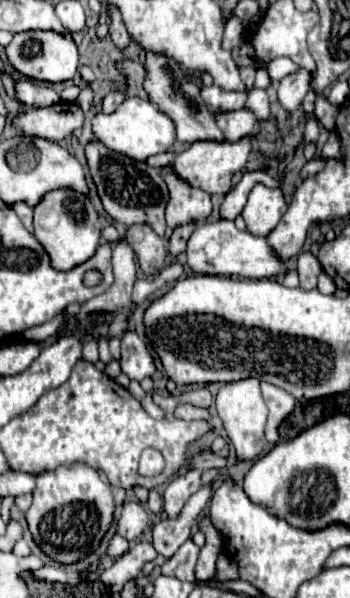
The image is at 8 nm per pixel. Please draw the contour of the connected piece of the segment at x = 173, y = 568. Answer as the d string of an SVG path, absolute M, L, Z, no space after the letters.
M186 540L178 552L170 558L170 562L166 562L160 572L164 576L174 576L178 580L186 580L186 582L196 582L196 576L194 576L194 566L196 566L196 560L198 560L198 552L200 548L192 542L192 540Z

